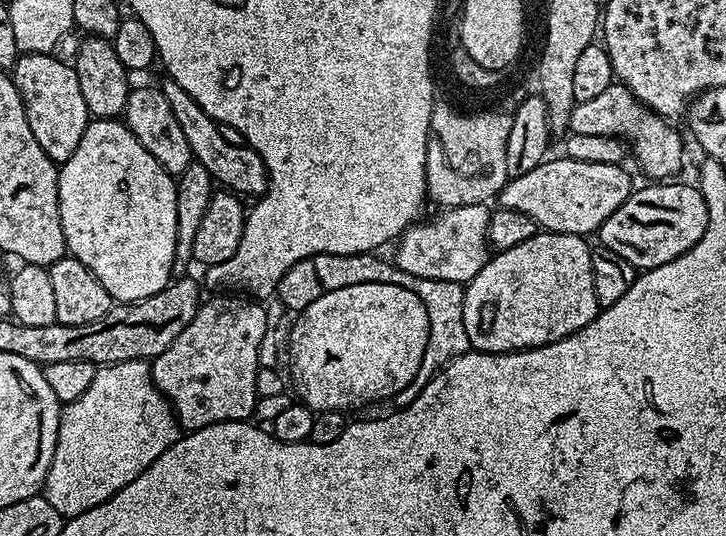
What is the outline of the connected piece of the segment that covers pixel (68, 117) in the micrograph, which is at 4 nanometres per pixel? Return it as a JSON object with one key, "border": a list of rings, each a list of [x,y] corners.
{"border":[[[25,52],[16,58],[16,65],[10,70],[12,81],[20,95],[20,101],[24,104],[26,122],[30,122],[30,130],[34,133],[34,139],[38,146],[58,166],[67,162],[70,154],[78,150],[78,142],[82,142],[82,134],[89,122],[88,107],[82,98],[82,90],[78,87],[78,74],[71,63],[63,64],[59,55],[47,52]]]}

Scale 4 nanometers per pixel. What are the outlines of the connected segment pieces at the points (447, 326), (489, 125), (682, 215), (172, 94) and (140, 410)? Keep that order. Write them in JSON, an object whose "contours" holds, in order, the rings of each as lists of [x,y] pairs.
{"contours":[[[[371,252],[358,254],[322,254],[312,257],[314,270],[318,274],[318,282],[326,292],[345,290],[346,286],[362,284],[393,284],[406,290],[414,290],[418,298],[422,298],[422,306],[428,311],[428,345],[426,354],[422,354],[422,366],[419,367],[417,387],[425,388],[428,381],[440,369],[445,368],[451,360],[466,354],[472,348],[470,338],[466,334],[464,321],[464,290],[465,285],[458,282],[442,282],[430,278],[418,278],[414,274],[406,274],[406,270],[397,268],[395,263],[379,260],[379,255]]],[[[433,103],[432,117],[430,118],[430,130],[428,131],[428,153],[426,154],[426,182],[428,183],[428,194],[431,203],[440,205],[441,209],[457,208],[458,206],[474,206],[475,204],[488,204],[492,199],[499,197],[504,185],[508,183],[509,176],[506,174],[506,141],[510,139],[511,115],[504,112],[472,112],[467,116],[464,112],[455,112],[448,104]]],[[[648,182],[645,188],[637,187],[632,191],[626,202],[622,202],[622,206],[618,206],[618,210],[614,210],[606,222],[602,222],[598,233],[599,243],[614,250],[614,254],[622,254],[622,258],[626,258],[626,262],[638,270],[657,268],[689,252],[710,225],[710,205],[704,201],[699,187],[672,183],[676,182]]],[[[165,79],[163,83],[162,91],[166,94],[166,102],[170,102],[170,110],[174,110],[174,118],[178,118],[178,126],[182,126],[182,134],[186,134],[186,142],[190,142],[193,161],[206,166],[213,181],[227,191],[244,198],[263,196],[268,188],[266,162],[262,162],[262,158],[253,148],[230,146],[230,142],[226,142],[226,138],[222,138],[222,134],[219,133],[219,124],[209,118],[206,110],[202,110],[202,106],[198,106],[198,102],[194,102],[194,98],[190,98],[190,94],[186,94],[182,86],[178,86],[178,82]]],[[[147,359],[118,361],[97,367],[94,382],[90,382],[86,394],[60,409],[54,458],[44,479],[42,495],[65,518],[94,510],[94,506],[114,498],[122,486],[130,486],[130,482],[134,482],[134,478],[138,478],[138,474],[151,466],[181,435],[182,429],[172,405],[152,381],[152,370]]]]}

